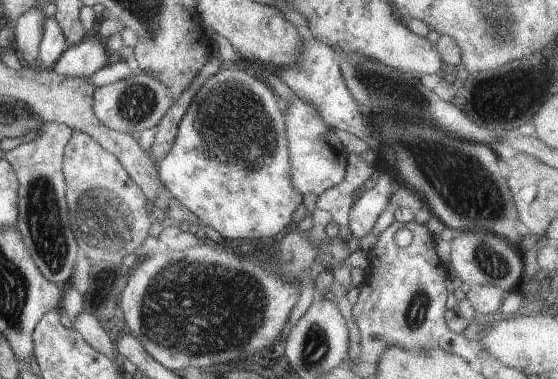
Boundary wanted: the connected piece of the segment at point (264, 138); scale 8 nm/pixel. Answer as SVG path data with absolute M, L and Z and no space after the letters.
M245 65L222 67L220 72L207 78L197 89L194 99L192 99L192 103L190 103L190 107L188 107L188 111L184 114L178 126L178 133L172 144L172 149L170 149L168 155L165 155L164 159L161 159L157 164L157 172L160 181L170 190L170 193L172 193L188 211L192 211L200 221L203 221L203 223L218 231L221 237L225 239L225 242L232 245L239 245L242 241L253 241L256 238L268 243L273 239L281 237L293 227L290 218L302 203L302 193L296 191L296 187L292 185L286 125L274 92L273 87L268 82Z

